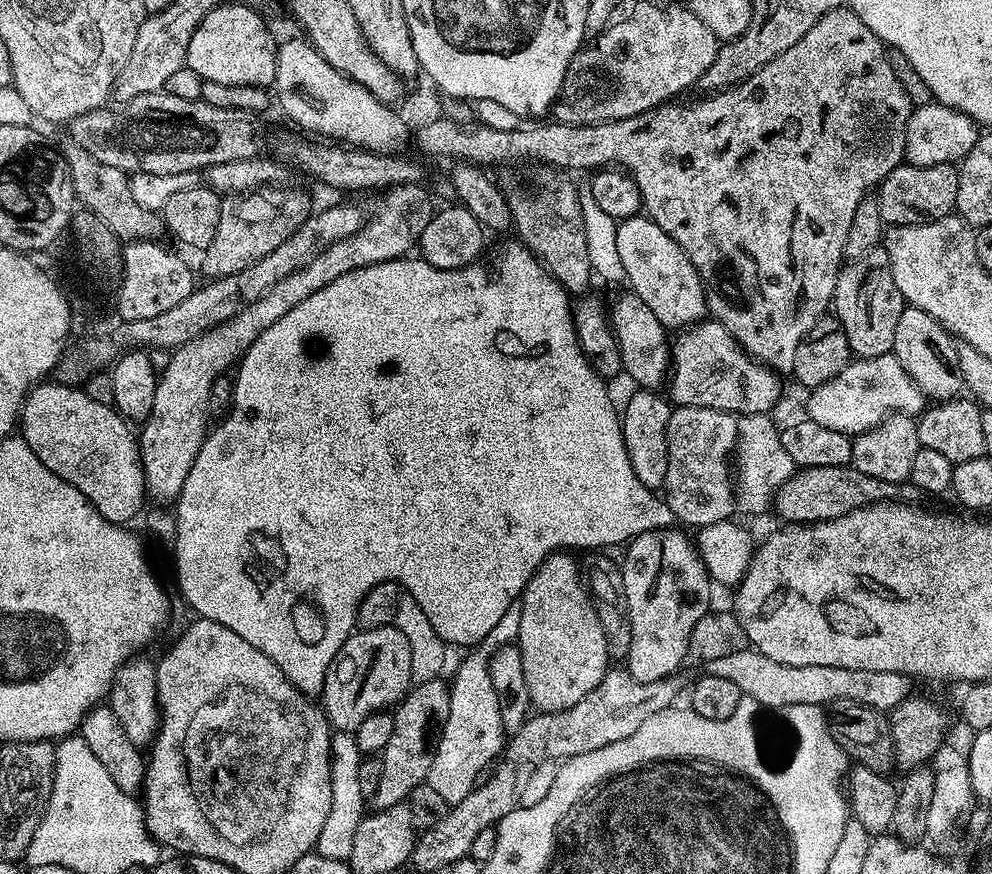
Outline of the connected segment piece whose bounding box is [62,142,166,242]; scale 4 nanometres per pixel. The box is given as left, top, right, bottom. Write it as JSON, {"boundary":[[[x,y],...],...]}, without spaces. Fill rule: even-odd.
{"boundary":[[[73,142],[62,148],[64,160],[68,164],[68,173],[76,191],[76,199],[87,211],[95,216],[121,241],[150,240],[165,235],[164,221],[159,215],[134,202],[134,194],[130,194],[129,173],[118,170],[114,166],[106,166],[106,162],[98,162],[94,154],[86,154],[82,146]]]}

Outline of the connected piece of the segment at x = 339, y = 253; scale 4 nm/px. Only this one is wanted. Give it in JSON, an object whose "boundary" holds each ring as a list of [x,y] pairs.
{"boundary":[[[395,184],[392,188],[387,189],[381,195],[384,197],[381,198],[376,213],[373,216],[371,213],[365,219],[363,226],[354,234],[334,242],[322,254],[318,254],[318,258],[314,258],[314,262],[310,262],[302,270],[282,278],[282,282],[278,282],[270,291],[262,294],[262,298],[258,298],[258,302],[246,306],[234,318],[210,329],[209,332],[195,336],[188,344],[183,344],[181,348],[177,348],[171,353],[169,365],[166,366],[164,372],[159,373],[156,382],[154,406],[146,419],[142,421],[141,428],[144,429],[139,429],[138,432],[140,461],[144,467],[144,483],[147,495],[151,499],[153,496],[156,500],[172,502],[180,495],[182,486],[186,482],[186,474],[190,474],[190,466],[194,466],[194,458],[198,454],[200,444],[210,431],[208,395],[210,386],[214,386],[214,378],[225,375],[239,361],[245,350],[256,341],[258,334],[262,334],[262,330],[266,330],[271,324],[278,322],[278,318],[282,318],[282,314],[294,310],[294,306],[298,306],[298,302],[306,302],[306,298],[310,298],[310,294],[314,294],[330,282],[334,282],[334,278],[342,278],[342,274],[355,268],[365,268],[371,264],[381,264],[387,260],[407,257],[411,253],[408,251],[411,248],[413,251],[419,245],[422,230],[426,230],[426,222],[430,222],[434,211],[434,205],[432,205],[432,200],[428,197],[426,189],[427,187],[418,184]]]}

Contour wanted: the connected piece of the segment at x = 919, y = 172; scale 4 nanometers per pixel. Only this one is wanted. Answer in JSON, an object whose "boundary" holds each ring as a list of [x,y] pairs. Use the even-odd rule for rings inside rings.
{"boundary":[[[899,164],[878,185],[880,217],[885,225],[930,224],[943,216],[953,215],[958,198],[958,171],[951,164],[938,166],[914,166]]]}

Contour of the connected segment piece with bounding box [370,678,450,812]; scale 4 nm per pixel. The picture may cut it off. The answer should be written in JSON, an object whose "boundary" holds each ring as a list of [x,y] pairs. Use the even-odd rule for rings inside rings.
{"boundary":[[[443,679],[422,682],[415,685],[408,695],[395,705],[394,735],[386,742],[382,753],[382,778],[378,788],[370,797],[370,804],[375,811],[381,812],[390,806],[398,806],[407,801],[414,786],[425,783],[432,765],[434,741],[438,729],[448,717],[450,708],[449,685]],[[444,682],[444,684],[443,684]],[[373,804],[373,805],[372,805]]]}

